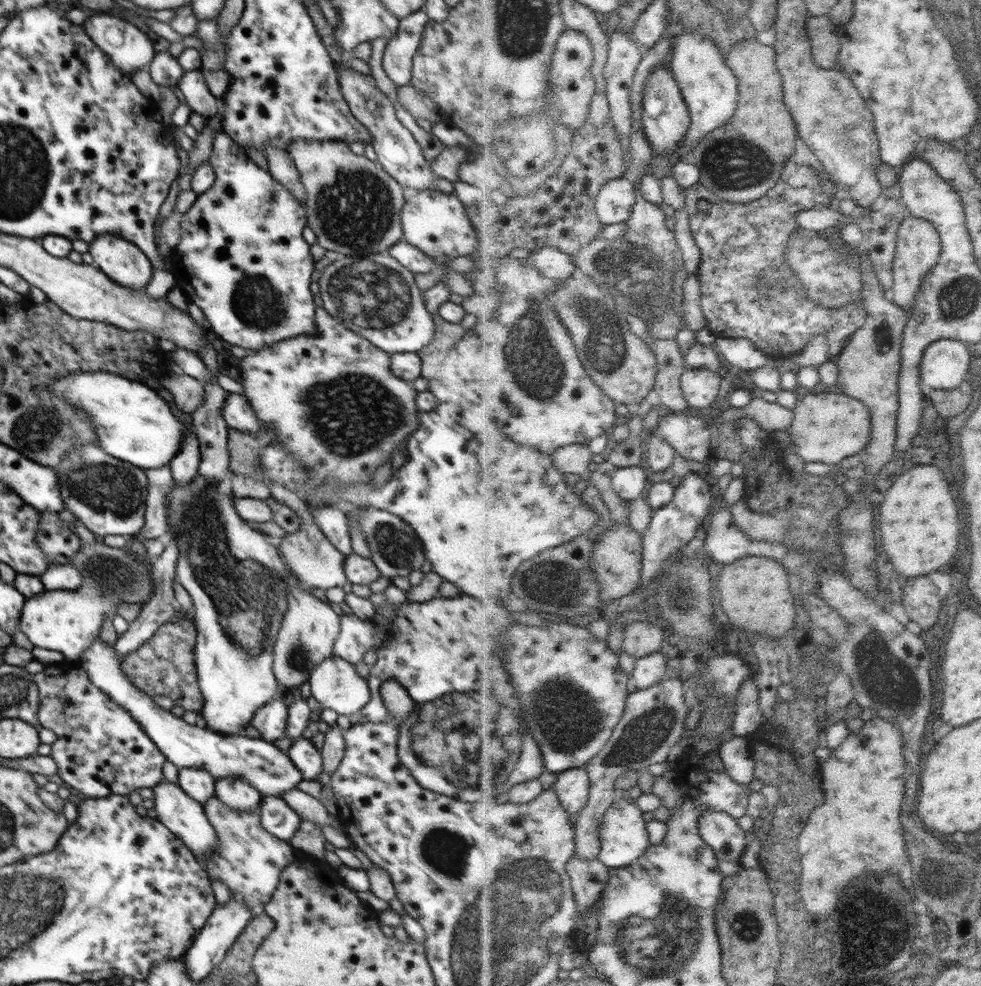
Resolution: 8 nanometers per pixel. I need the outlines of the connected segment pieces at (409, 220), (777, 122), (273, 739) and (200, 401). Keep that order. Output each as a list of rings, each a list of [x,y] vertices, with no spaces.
[[[435,188],[418,191],[416,196],[405,200],[404,207],[402,207],[402,214],[400,222],[403,230],[403,240],[419,248],[428,257],[432,259],[450,259],[459,260],[463,262],[476,252],[478,248],[477,231],[473,228],[470,219],[465,211],[465,205],[460,202],[459,198],[453,193],[443,193]]]
[[[758,38],[739,41],[728,56],[728,64],[740,80],[740,112],[734,116],[732,124],[720,128],[714,134],[714,146],[710,136],[706,136],[698,148],[693,150],[701,174],[700,180],[723,199],[735,203],[751,203],[766,196],[779,183],[787,167],[788,160],[796,154],[798,128],[792,112],[788,110],[784,80],[779,68],[775,44],[764,45]]]
[[[280,688],[276,698],[256,710],[250,724],[262,735],[265,742],[285,745],[287,736],[288,695]]]
[[[181,373],[164,374],[160,383],[174,395],[173,404],[181,408],[183,412],[192,413],[205,404],[207,395],[204,384],[191,376]]]

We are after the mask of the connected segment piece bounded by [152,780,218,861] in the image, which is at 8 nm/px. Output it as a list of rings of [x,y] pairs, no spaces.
[[[163,780],[163,782],[156,784],[152,790],[156,795],[154,809],[158,813],[157,819],[168,830],[176,834],[199,861],[206,856],[210,856],[214,852],[214,848],[218,846],[218,835],[216,835],[216,829],[210,823],[210,819],[206,817],[203,806],[189,798],[178,784]]]

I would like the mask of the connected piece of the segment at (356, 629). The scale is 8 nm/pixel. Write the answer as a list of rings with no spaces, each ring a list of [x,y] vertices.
[[[356,615],[340,616],[340,634],[334,642],[333,655],[355,665],[362,661],[368,650],[378,652],[380,647],[384,647],[384,641],[392,637],[390,634],[392,622],[386,623],[383,630],[373,618],[364,621]]]

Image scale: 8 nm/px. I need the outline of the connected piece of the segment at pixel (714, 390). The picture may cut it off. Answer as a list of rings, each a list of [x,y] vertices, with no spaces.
[[[687,367],[683,376],[683,388],[686,399],[691,407],[706,409],[716,407],[722,376],[719,372],[708,370],[708,368]]]

